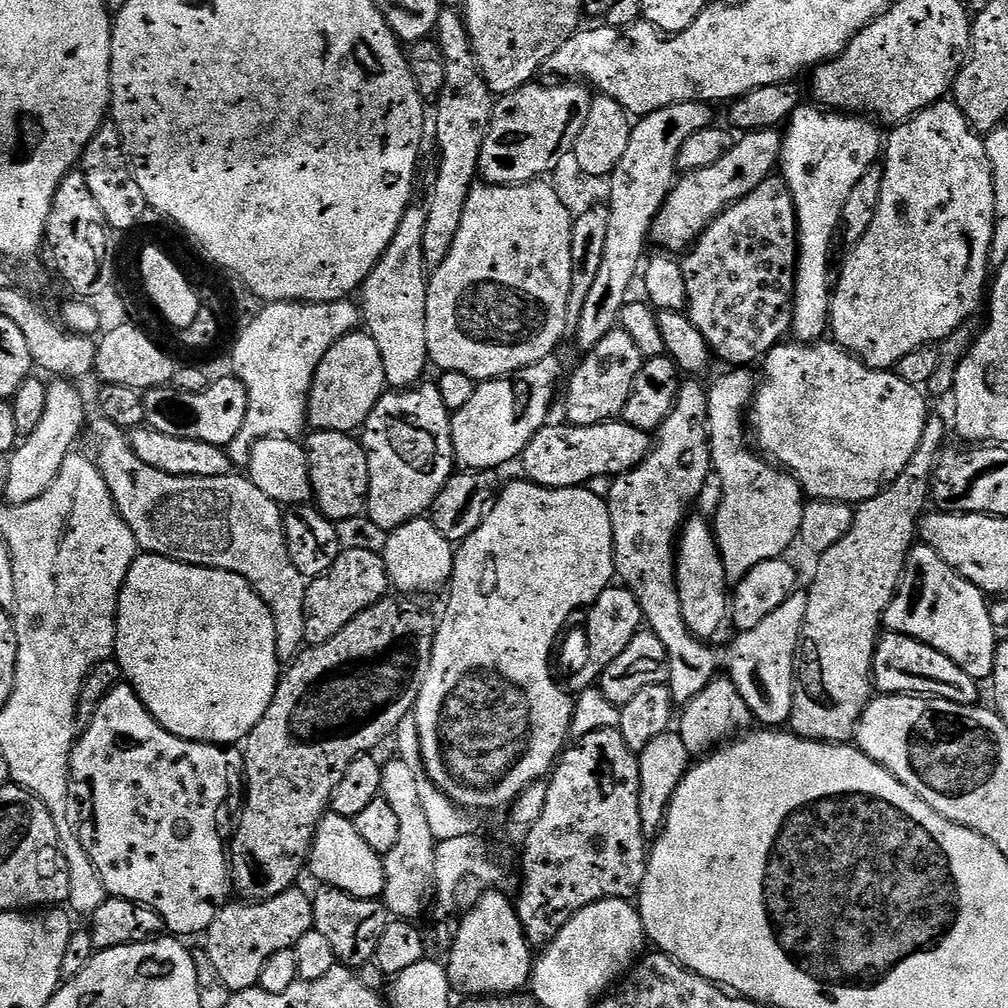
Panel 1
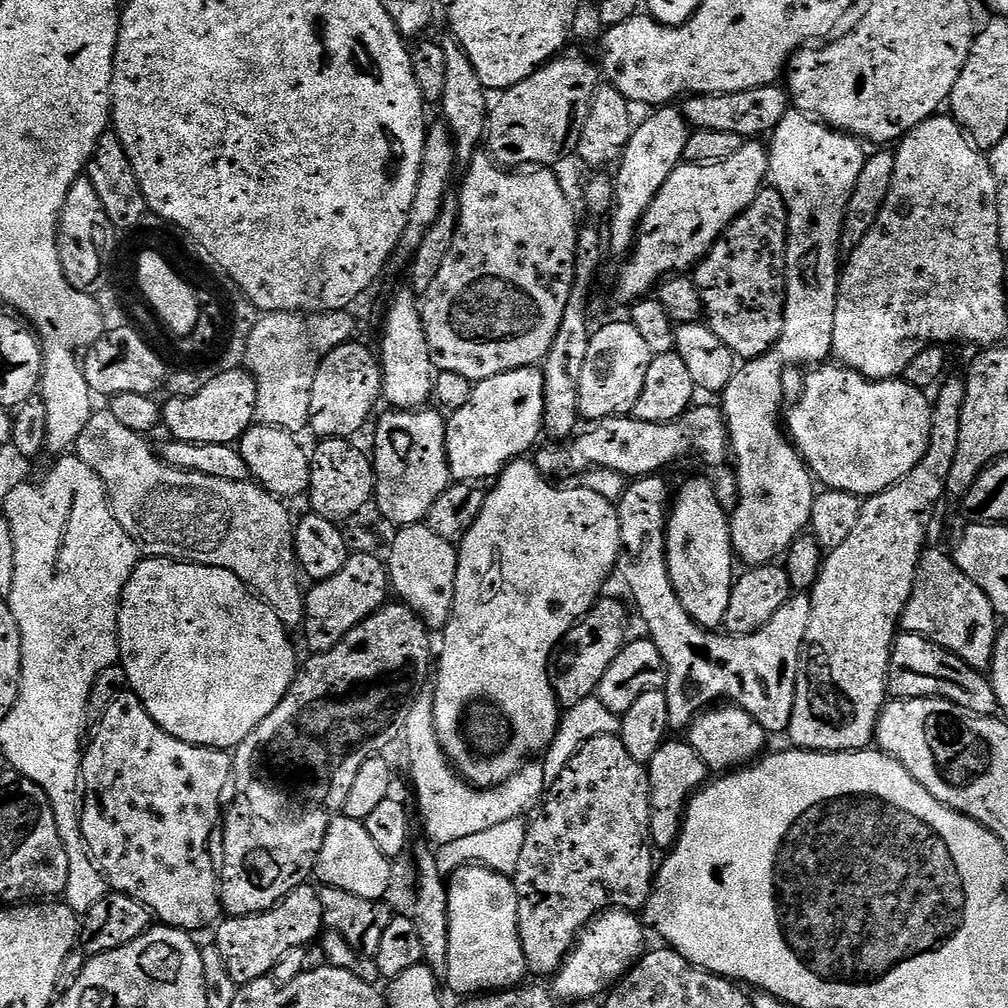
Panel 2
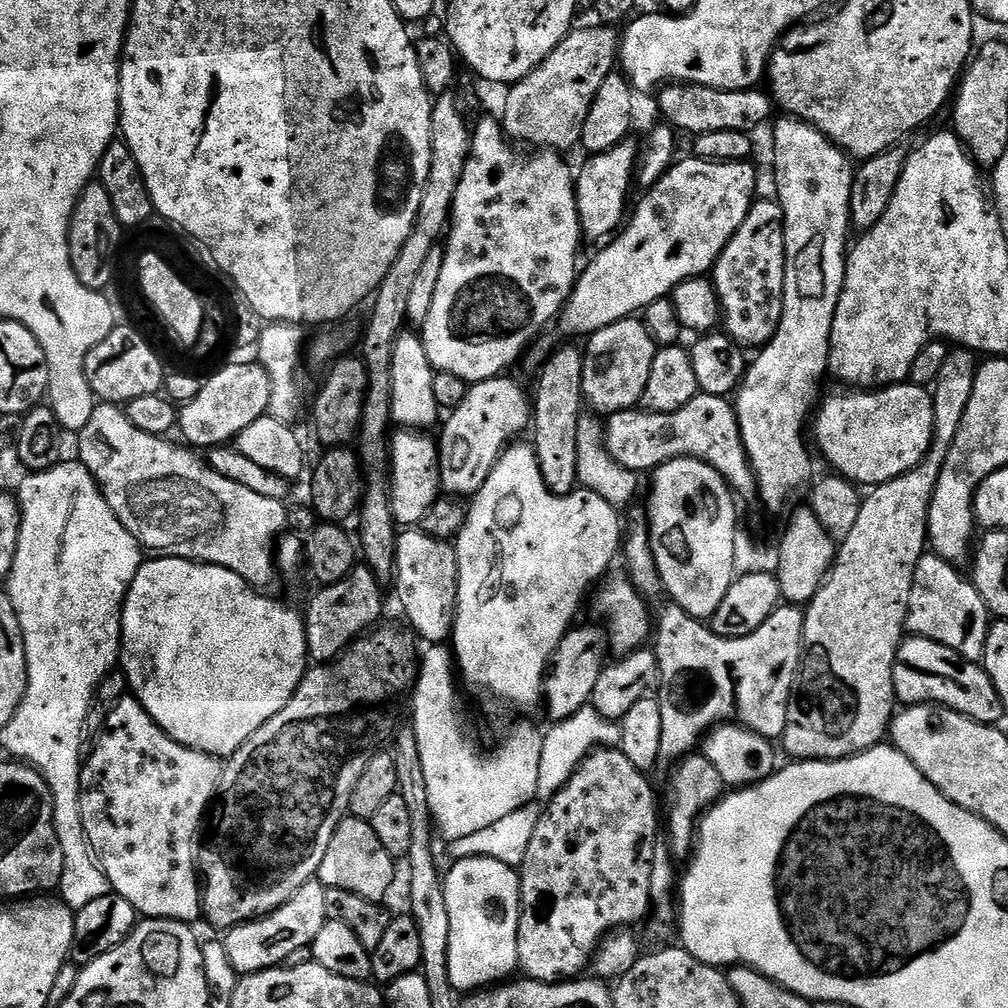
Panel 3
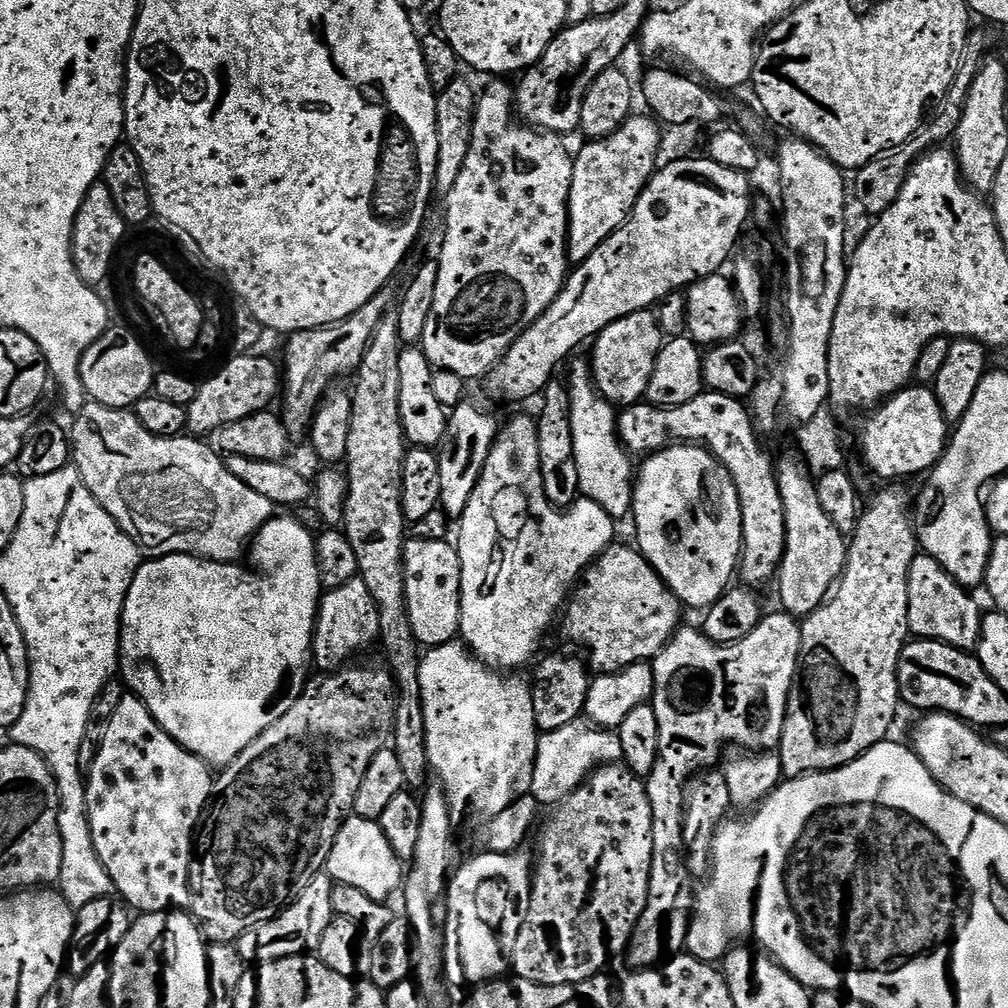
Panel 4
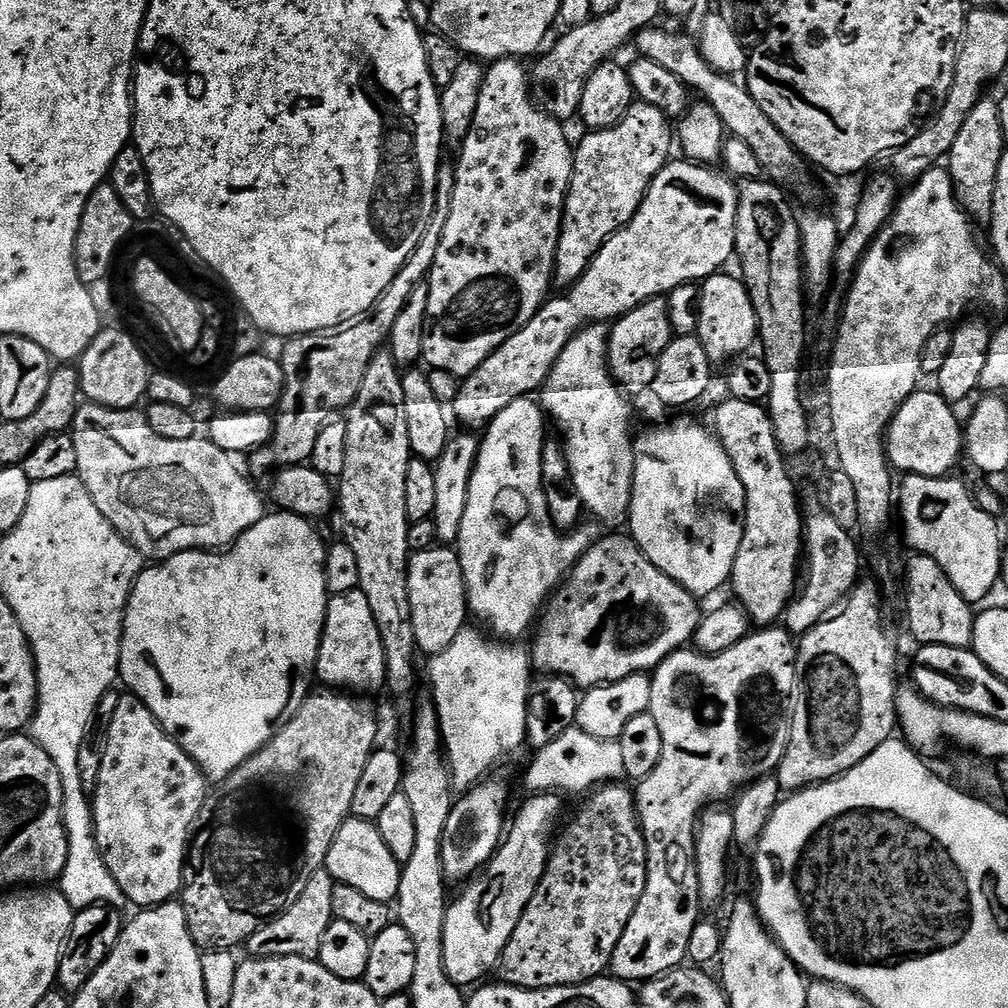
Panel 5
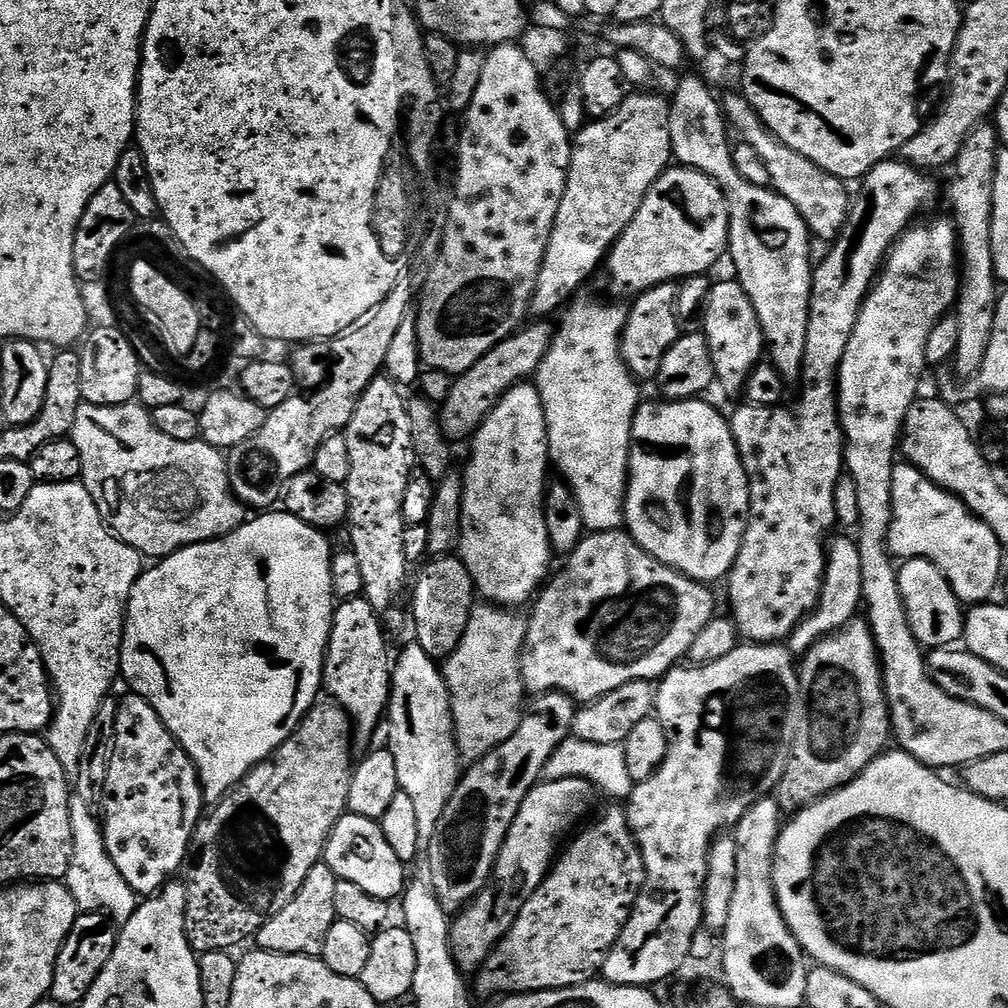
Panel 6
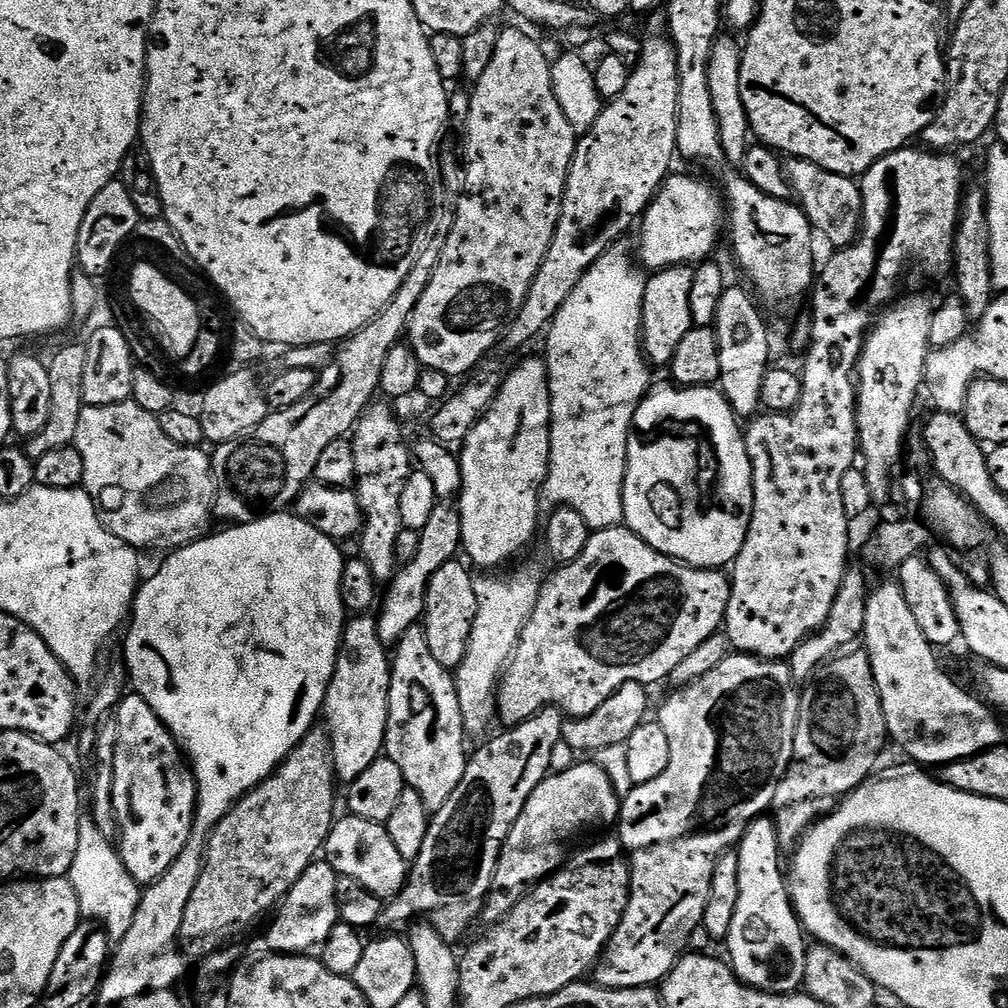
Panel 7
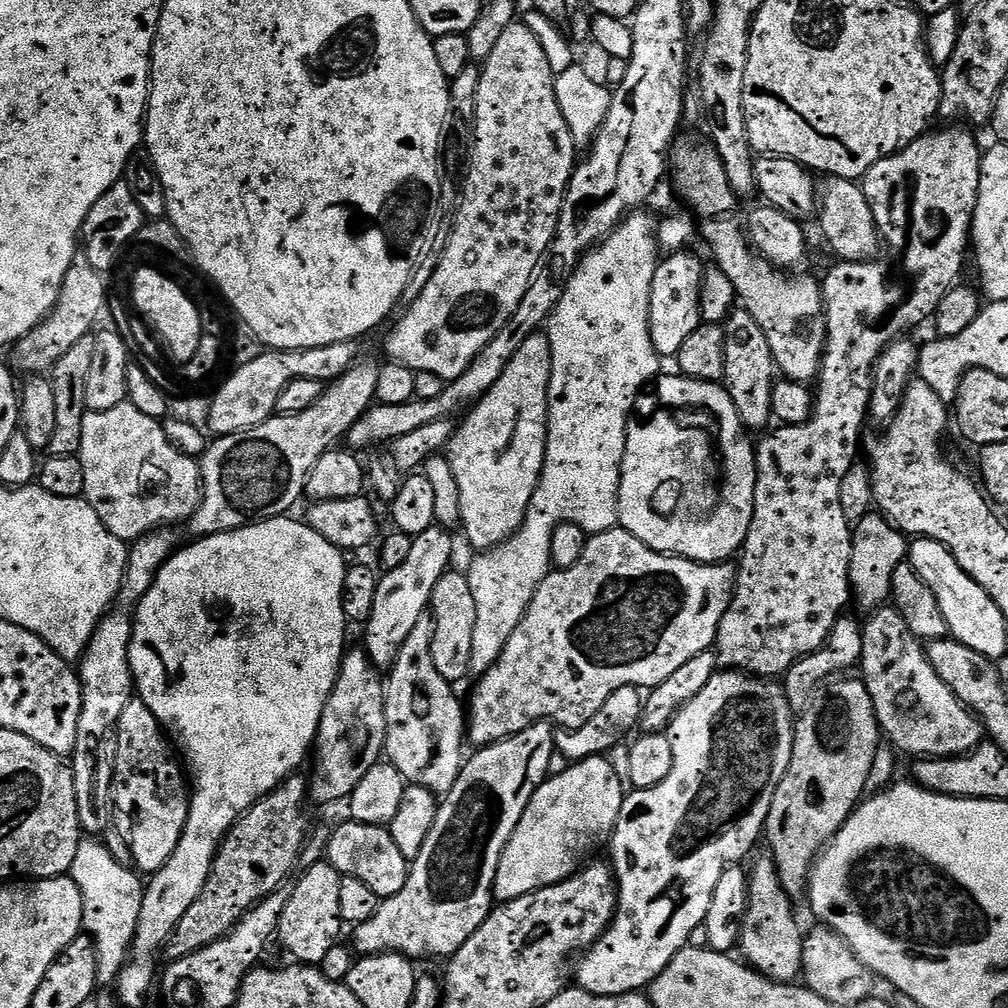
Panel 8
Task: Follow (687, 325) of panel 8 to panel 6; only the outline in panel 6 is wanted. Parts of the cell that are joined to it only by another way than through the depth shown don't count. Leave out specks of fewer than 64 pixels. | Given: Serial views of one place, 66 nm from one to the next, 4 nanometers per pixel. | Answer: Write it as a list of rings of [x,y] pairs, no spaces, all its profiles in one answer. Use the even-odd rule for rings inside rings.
[[[675,283],[659,284],[650,290],[639,293],[636,300],[628,308],[628,321],[624,327],[624,337],[620,340],[620,354],[623,356],[626,366],[632,371],[637,381],[655,381],[658,370],[662,366],[662,358],[666,358],[666,350],[674,346],[674,342],[682,335],[682,321],[676,315],[676,293],[678,291]]]

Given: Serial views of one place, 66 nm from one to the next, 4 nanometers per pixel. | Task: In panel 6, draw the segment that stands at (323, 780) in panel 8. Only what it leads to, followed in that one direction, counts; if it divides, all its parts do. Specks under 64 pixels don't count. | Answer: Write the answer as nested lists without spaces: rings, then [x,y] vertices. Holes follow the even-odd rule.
[[[363,598],[354,600],[345,600],[337,603],[336,612],[332,616],[332,629],[330,630],[330,642],[328,643],[328,652],[324,655],[324,682],[322,685],[325,693],[329,692],[331,699],[339,704],[340,709],[348,715],[348,719],[352,721],[352,732],[354,733],[354,744],[357,749],[367,749],[368,743],[372,740],[372,735],[376,732],[376,727],[381,727],[382,721],[386,716],[386,709],[388,707],[388,700],[392,696],[392,665],[393,661],[388,660],[388,644],[384,641],[384,632],[386,633],[385,625],[382,623],[381,617],[377,616],[376,611],[370,606],[370,602]]]

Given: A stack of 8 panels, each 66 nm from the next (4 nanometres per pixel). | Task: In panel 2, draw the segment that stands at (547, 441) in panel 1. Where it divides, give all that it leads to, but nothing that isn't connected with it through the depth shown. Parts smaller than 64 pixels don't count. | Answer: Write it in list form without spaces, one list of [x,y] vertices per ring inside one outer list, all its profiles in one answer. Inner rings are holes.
[[[699,404],[682,413],[677,420],[665,424],[642,422],[635,420],[632,415],[602,418],[589,427],[592,428],[589,432],[581,431],[573,435],[563,445],[564,452],[559,452],[556,449],[559,447],[555,443],[545,443],[545,448],[541,447],[535,453],[536,469],[549,478],[556,478],[559,472],[583,474],[589,472],[591,468],[605,468],[614,470],[625,478],[639,478],[657,475],[667,464],[679,456],[688,456],[691,452],[701,456],[708,464],[720,464],[723,460],[727,461],[730,456],[728,427],[724,421],[723,411],[717,405],[715,408],[712,404]]]

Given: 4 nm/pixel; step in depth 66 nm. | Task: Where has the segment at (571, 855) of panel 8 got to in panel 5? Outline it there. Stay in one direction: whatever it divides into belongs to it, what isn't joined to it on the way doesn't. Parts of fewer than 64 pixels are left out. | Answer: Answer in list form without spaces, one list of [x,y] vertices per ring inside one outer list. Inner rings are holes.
[[[532,794],[529,800],[520,808],[516,821],[511,821],[506,835],[496,850],[496,855],[489,860],[488,865],[475,878],[467,881],[456,901],[447,905],[444,914],[444,965],[446,974],[456,984],[461,986],[476,986],[485,979],[488,971],[495,969],[500,962],[500,956],[506,950],[530,898],[540,885],[542,874],[548,865],[550,849],[557,835],[556,823],[560,820],[560,800],[556,794]]]

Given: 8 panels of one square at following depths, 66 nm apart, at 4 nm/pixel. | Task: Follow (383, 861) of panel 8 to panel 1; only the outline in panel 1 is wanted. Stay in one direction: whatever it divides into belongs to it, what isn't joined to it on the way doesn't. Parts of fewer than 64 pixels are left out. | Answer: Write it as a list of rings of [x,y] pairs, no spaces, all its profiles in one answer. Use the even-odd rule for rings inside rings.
[[[325,814],[322,817],[320,825],[316,827],[316,836],[312,840],[312,852],[308,855],[306,868],[309,873],[312,871],[312,876],[316,879],[316,882],[320,884],[329,884],[351,896],[370,898],[371,900],[383,897],[383,859],[374,850],[370,850],[370,846],[366,846],[365,840],[362,839],[362,834],[358,834],[355,823],[347,816]]]

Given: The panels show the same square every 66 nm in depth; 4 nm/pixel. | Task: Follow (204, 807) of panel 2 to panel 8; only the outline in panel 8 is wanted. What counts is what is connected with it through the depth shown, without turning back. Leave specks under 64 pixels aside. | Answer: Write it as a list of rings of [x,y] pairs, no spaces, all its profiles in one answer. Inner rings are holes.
[[[133,698],[126,710],[122,710],[122,718],[118,718],[114,737],[116,800],[120,804],[129,804],[136,815],[130,831],[132,864],[141,873],[151,874],[162,870],[162,866],[170,862],[170,854],[174,854],[178,838],[182,838],[188,817],[190,784],[158,718],[154,718],[154,714],[150,714],[150,710],[138,698]]]

